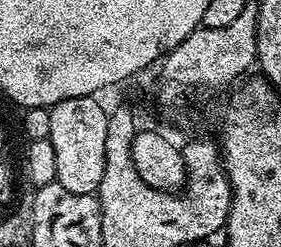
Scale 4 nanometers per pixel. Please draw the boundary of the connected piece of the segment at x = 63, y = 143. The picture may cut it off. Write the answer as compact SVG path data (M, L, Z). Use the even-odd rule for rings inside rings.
M93 95L72 97L49 108L51 115L52 149L56 153L56 182L71 193L93 195L104 177L104 141L108 134L110 116L107 108L98 104Z

